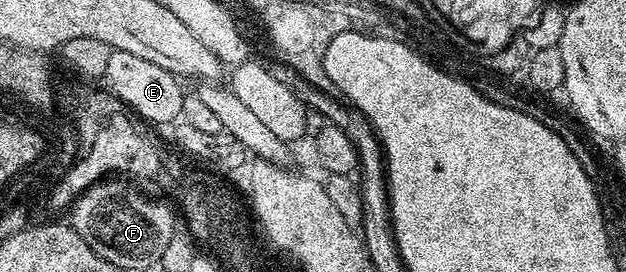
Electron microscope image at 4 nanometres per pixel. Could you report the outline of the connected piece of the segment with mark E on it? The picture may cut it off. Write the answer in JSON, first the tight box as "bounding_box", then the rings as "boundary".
{"bounding_box":[104,50,184,125],"boundary":[[[113,50],[108,58],[108,67],[104,83],[127,108],[140,118],[153,125],[160,123],[173,124],[182,114],[184,105],[184,83],[177,75],[168,73],[168,69],[160,69],[153,61],[144,61],[144,57],[136,57],[136,53]]]}

